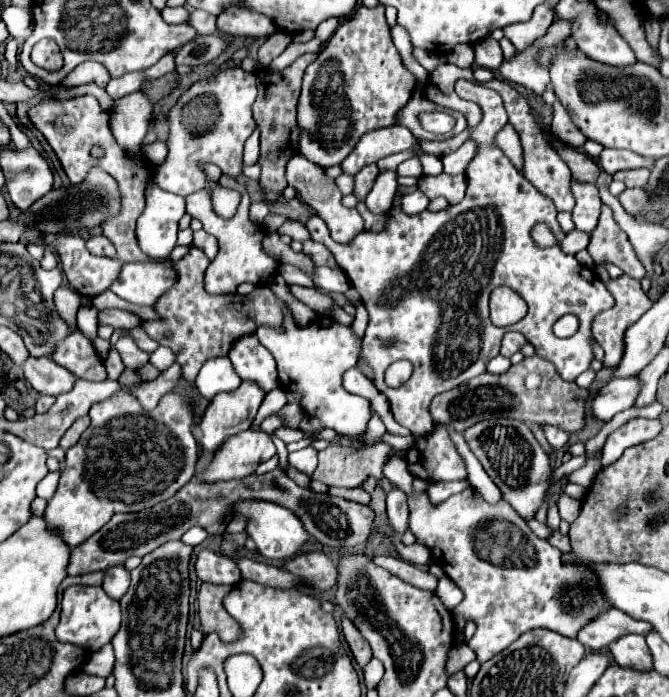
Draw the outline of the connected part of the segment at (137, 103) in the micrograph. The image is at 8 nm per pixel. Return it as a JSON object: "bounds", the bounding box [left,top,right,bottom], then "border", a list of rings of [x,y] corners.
{"bounds":[112,90,152,152],"border":[[[138,90],[114,102],[112,108],[112,134],[126,150],[136,152],[148,132],[148,116],[152,114],[150,100]]]}

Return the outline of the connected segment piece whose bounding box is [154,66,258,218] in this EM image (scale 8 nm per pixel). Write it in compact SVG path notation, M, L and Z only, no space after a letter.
M240 66L222 70L220 74L192 84L172 108L168 158L156 166L154 182L166 192L188 196L198 190L210 189L214 212L222 218L232 218L240 203L240 193L222 187L218 181L208 180L200 164L212 162L224 174L236 178L242 172L242 152L246 138L254 132L256 122L252 118L252 104L256 98L256 76L244 72Z

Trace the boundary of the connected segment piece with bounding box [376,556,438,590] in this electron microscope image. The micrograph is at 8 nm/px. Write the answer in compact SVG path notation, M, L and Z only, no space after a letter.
M376 556L376 566L386 568L388 572L396 574L398 578L410 582L410 584L416 586L416 588L436 590L438 578L436 578L434 574L430 574L430 572L428 572L426 568L422 568L422 566L410 564L410 562L406 562L406 560L394 558L394 556Z

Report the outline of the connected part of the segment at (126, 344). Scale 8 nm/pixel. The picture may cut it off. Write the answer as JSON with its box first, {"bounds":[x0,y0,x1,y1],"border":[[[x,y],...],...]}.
{"bounds":[114,336,150,370],"border":[[[126,336],[126,338],[120,338],[114,346],[116,346],[122,362],[124,362],[128,368],[138,370],[138,368],[142,368],[144,364],[148,364],[148,356],[150,356],[150,354],[144,352],[144,350],[140,350],[140,348],[134,344],[132,338],[128,338],[128,336]]]}

